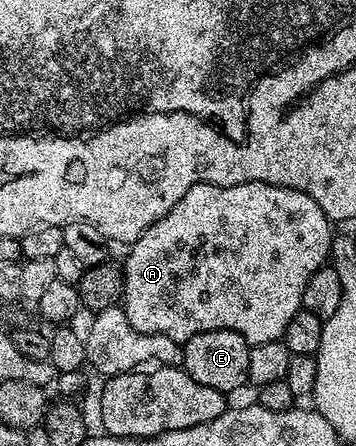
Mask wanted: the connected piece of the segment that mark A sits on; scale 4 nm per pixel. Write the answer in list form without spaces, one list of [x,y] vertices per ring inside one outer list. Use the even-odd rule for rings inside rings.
[[[242,182],[225,188],[213,184],[195,184],[193,188],[186,190],[186,194],[182,194],[182,198],[178,198],[178,202],[165,216],[158,218],[158,222],[154,222],[154,226],[146,229],[127,249],[128,257],[123,257],[122,260],[124,265],[122,307],[126,318],[130,326],[134,326],[134,330],[142,334],[166,334],[166,338],[174,338],[181,342],[194,338],[194,334],[199,332],[219,328],[237,332],[249,346],[281,339],[286,326],[290,326],[290,318],[294,318],[294,314],[302,311],[300,303],[302,290],[306,290],[306,282],[310,282],[312,275],[325,267],[329,259],[334,235],[331,226],[333,227],[330,218],[322,210],[322,206],[318,206],[318,202],[310,198],[310,194],[302,194],[302,190],[283,188],[266,182]]]

